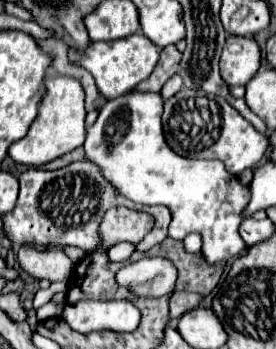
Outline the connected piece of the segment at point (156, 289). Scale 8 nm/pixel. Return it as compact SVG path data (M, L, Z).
M142 258L118 270L116 282L140 298L160 298L172 294L176 286L176 266L164 258Z

